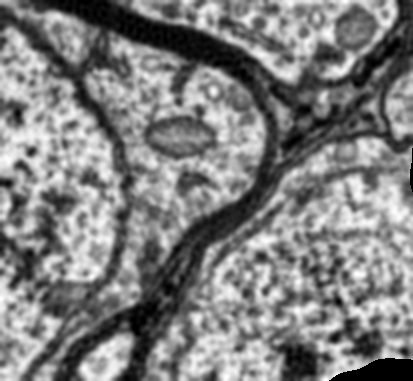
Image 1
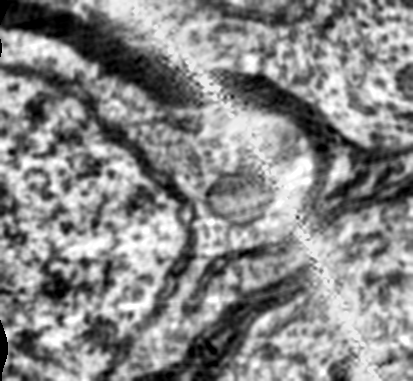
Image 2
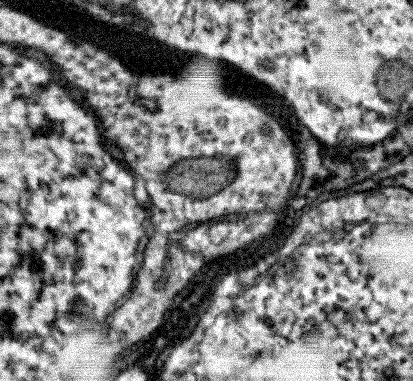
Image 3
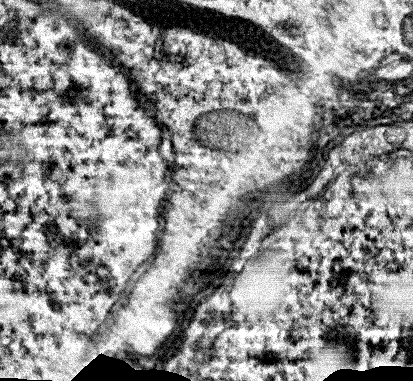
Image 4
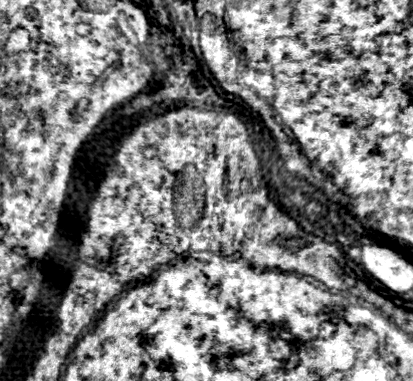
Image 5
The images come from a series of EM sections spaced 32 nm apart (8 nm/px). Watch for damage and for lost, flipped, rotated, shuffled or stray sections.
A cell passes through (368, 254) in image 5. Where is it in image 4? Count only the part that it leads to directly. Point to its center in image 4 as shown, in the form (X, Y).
(158, 325)

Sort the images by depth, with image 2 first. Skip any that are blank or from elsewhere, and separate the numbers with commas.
2, 3, 4, 5, 1

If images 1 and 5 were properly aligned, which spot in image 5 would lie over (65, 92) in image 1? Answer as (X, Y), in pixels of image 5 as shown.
(136, 294)

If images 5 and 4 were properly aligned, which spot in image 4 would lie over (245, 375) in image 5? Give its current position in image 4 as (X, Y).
(38, 194)

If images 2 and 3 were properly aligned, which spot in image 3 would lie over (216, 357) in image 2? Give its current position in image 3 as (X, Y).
(184, 318)

